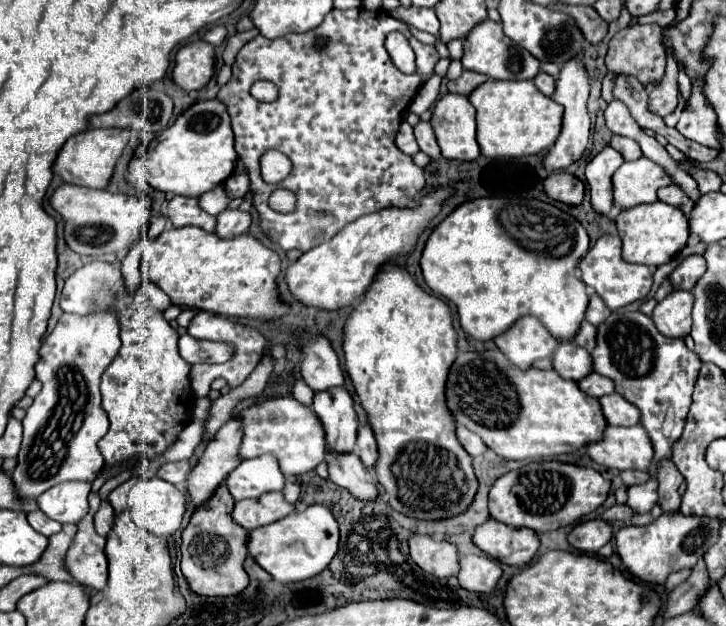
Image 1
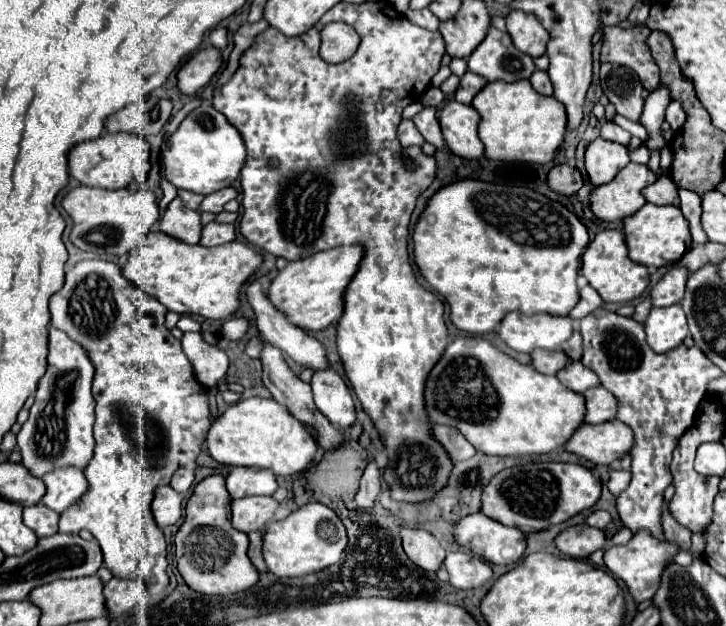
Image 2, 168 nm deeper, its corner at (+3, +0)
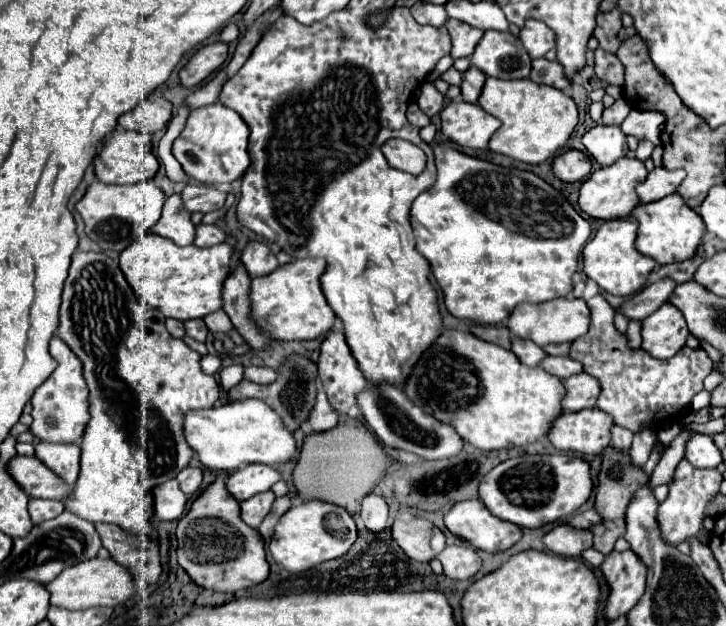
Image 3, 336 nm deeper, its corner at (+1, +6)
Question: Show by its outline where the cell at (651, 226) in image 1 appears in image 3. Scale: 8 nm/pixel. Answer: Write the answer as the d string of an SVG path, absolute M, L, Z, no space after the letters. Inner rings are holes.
M676 193L670 195L670 197L658 199L654 203L638 205L632 211L632 217L638 223L636 249L642 255L652 257L658 265L686 261L686 259L690 259L696 253L696 247L698 247L698 243L702 239L702 231L704 231L704 221Z

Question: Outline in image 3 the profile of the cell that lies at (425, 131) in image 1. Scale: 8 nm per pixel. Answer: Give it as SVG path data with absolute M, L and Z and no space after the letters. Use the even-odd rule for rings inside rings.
M426 81L426 83L422 85L422 93L420 93L420 97L418 97L418 105L420 105L420 109L422 109L428 117L434 117L434 115L438 115L438 113L442 111L442 107L444 107L444 95L442 95L430 81Z

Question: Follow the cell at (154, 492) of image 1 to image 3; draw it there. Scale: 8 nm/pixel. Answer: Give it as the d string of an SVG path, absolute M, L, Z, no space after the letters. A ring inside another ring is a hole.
M170 479L154 489L154 515L160 521L176 521L186 507L186 495L180 491L178 481Z

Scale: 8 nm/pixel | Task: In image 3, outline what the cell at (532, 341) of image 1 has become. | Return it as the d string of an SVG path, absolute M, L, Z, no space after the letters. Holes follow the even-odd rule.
M576 297L552 299L546 303L538 303L538 305L532 305L532 303L516 305L506 323L506 327L510 329L510 333L514 337L530 339L540 347L544 347L548 343L576 341L578 337L582 337L586 333L588 325L590 325L590 311L588 311L584 299L576 299Z

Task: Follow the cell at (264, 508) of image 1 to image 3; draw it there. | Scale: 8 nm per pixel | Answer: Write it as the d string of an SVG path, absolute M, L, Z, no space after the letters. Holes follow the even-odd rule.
M264 491L264 493L258 493L258 495L242 501L240 509L242 509L244 523L256 529L262 523L262 519L270 513L274 499L276 499L276 495L272 491Z

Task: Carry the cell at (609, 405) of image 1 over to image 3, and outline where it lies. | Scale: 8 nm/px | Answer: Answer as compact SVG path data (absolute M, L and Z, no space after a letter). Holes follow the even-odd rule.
M578 373L570 379L566 379L564 387L566 387L566 397L562 401L562 409L566 413L596 407L600 385L588 373Z

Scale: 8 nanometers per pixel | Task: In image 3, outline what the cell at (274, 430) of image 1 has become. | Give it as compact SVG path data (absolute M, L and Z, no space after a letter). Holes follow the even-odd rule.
M232 401L222 407L212 407L204 411L190 411L184 419L184 435L190 447L198 453L200 463L206 469L234 471L250 463L288 463L296 455L296 439L264 401Z

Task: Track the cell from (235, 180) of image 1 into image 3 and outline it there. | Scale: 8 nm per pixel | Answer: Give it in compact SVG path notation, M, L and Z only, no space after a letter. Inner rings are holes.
M186 185L180 195L188 211L200 211L200 213L222 209L226 201L226 191L206 185Z

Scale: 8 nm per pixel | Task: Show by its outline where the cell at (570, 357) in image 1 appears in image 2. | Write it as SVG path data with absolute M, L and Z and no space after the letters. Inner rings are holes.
M534 351L530 355L532 367L542 375L556 375L568 363L568 357L562 351Z

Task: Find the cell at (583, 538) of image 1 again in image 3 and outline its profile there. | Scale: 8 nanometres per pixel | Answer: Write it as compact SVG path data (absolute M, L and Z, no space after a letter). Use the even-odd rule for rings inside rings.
M568 523L556 525L550 533L544 535L544 543L550 551L564 557L580 557L582 551L592 547L592 533L584 529L576 529Z

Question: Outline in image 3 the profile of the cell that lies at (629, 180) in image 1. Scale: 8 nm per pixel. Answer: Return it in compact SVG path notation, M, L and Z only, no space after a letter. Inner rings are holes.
M624 157L622 161L616 161L614 165L600 167L590 175L588 181L582 183L578 205L584 213L588 213L590 217L596 217L596 219L610 221L610 219L626 217L634 207L638 207L636 185L642 183L646 179L646 175L648 175L648 171L646 171L644 163L636 157Z

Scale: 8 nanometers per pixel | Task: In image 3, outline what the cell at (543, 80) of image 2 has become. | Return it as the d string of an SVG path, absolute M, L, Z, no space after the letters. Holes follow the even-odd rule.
M534 59L532 61L530 79L534 83L550 85L550 87L556 87L556 89L562 89L562 91L570 87L570 83L566 81L562 65L558 65L556 61L548 61L548 59Z

